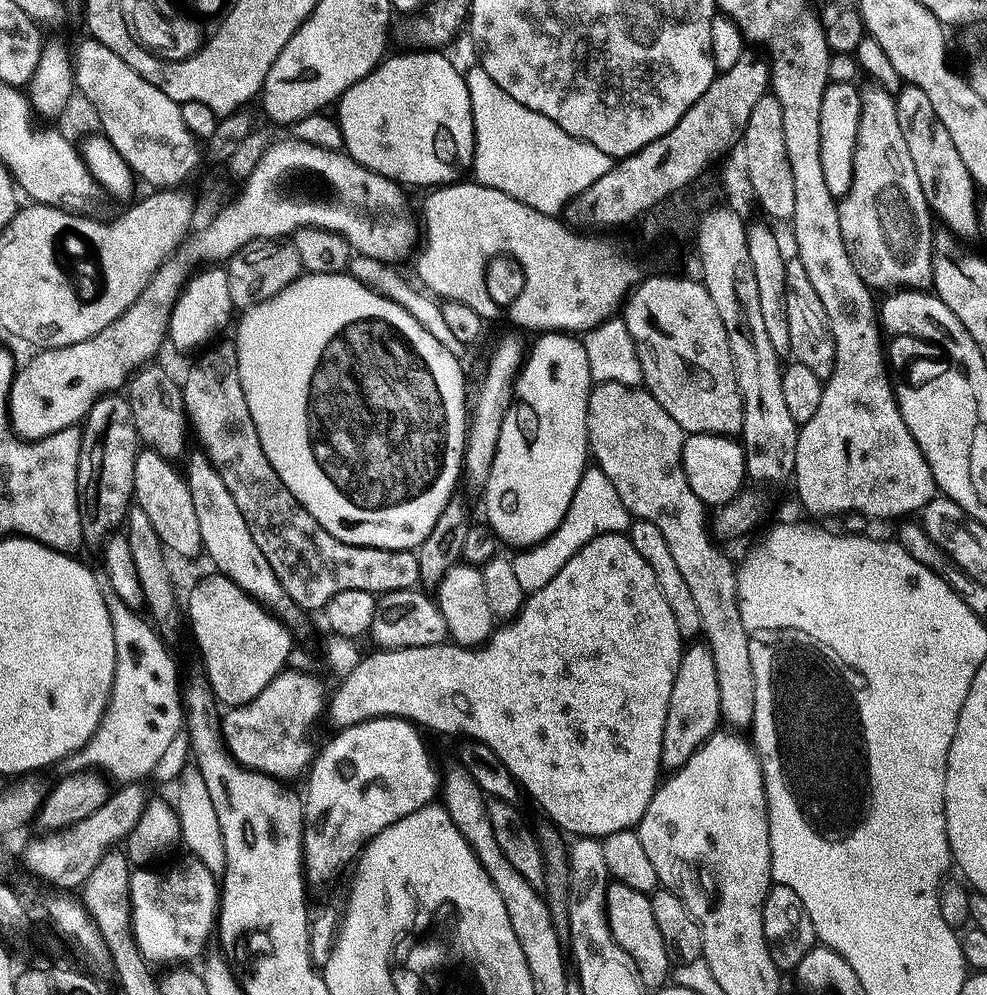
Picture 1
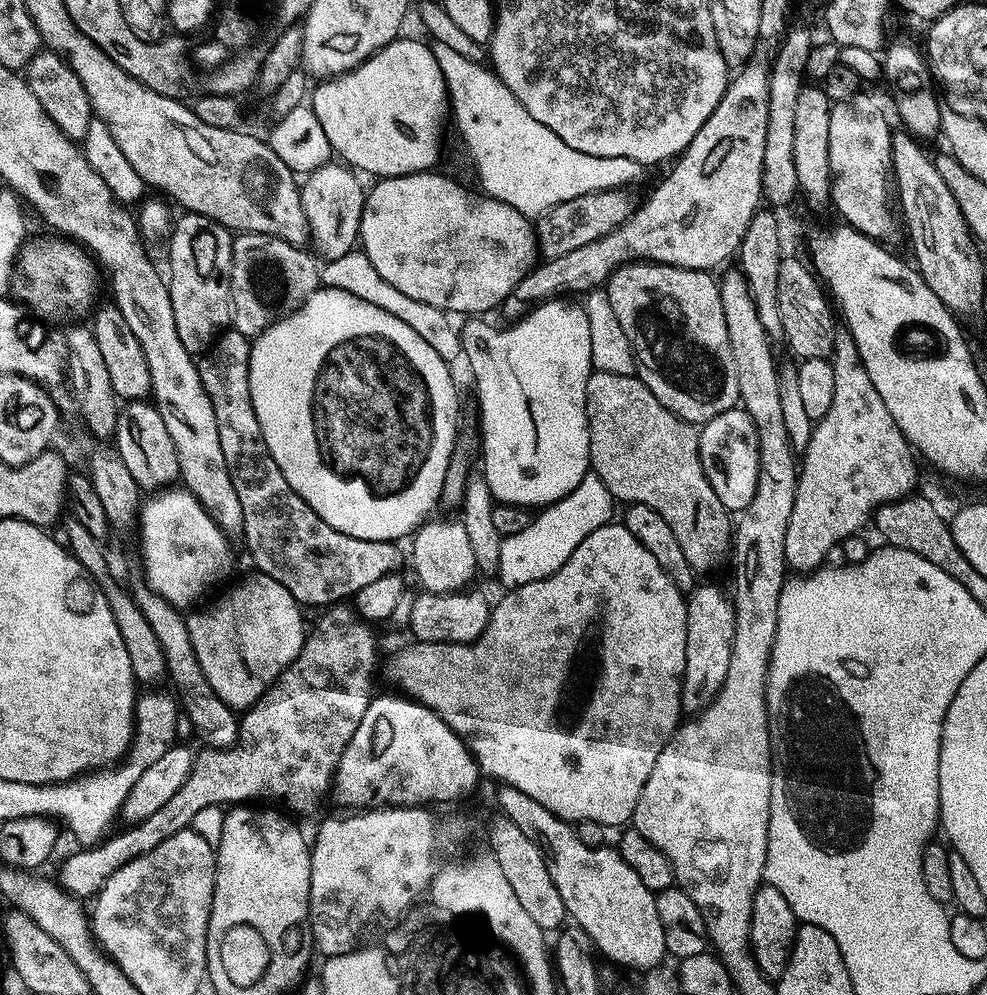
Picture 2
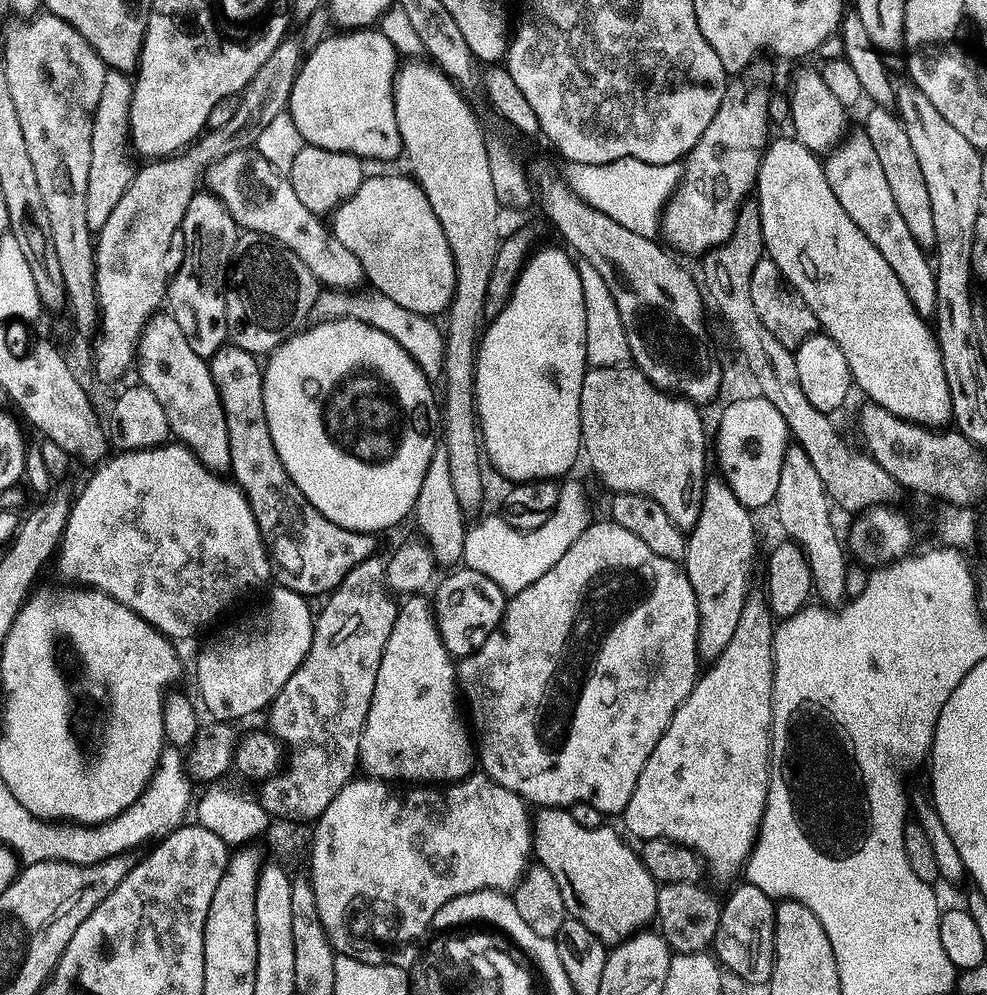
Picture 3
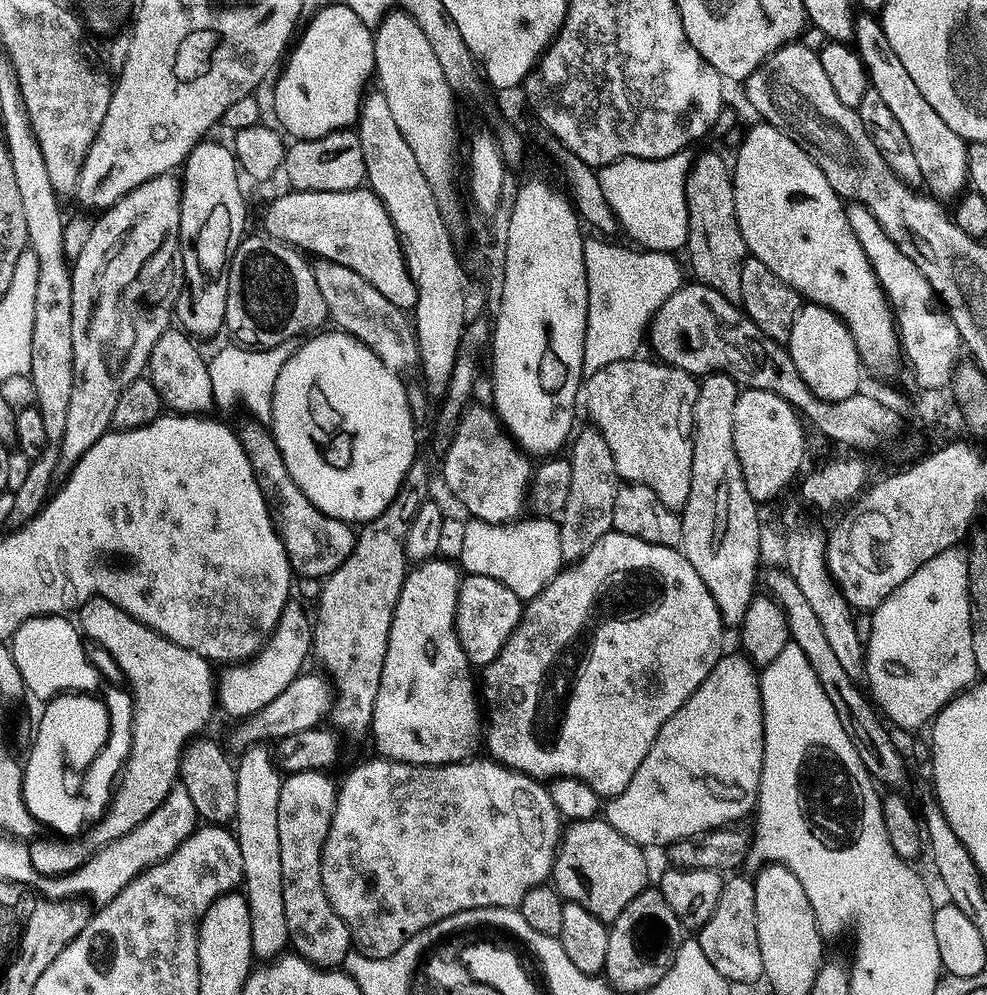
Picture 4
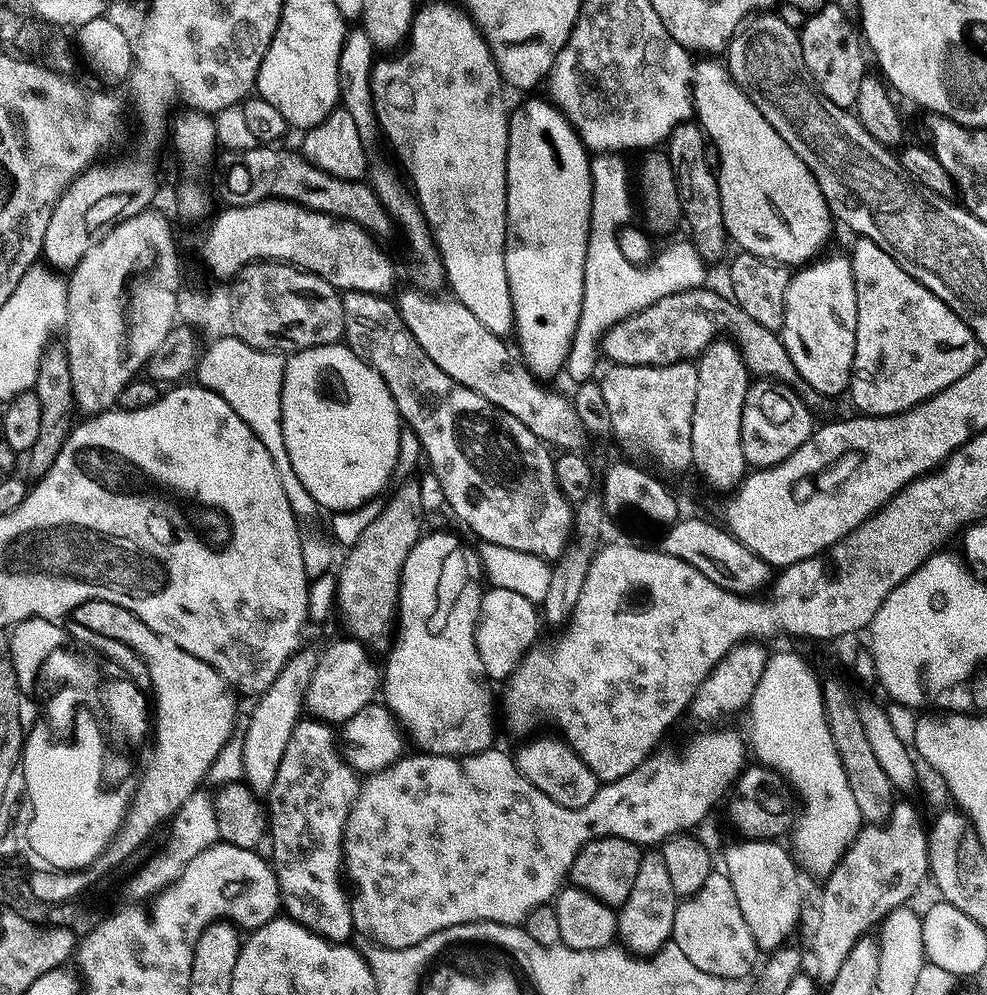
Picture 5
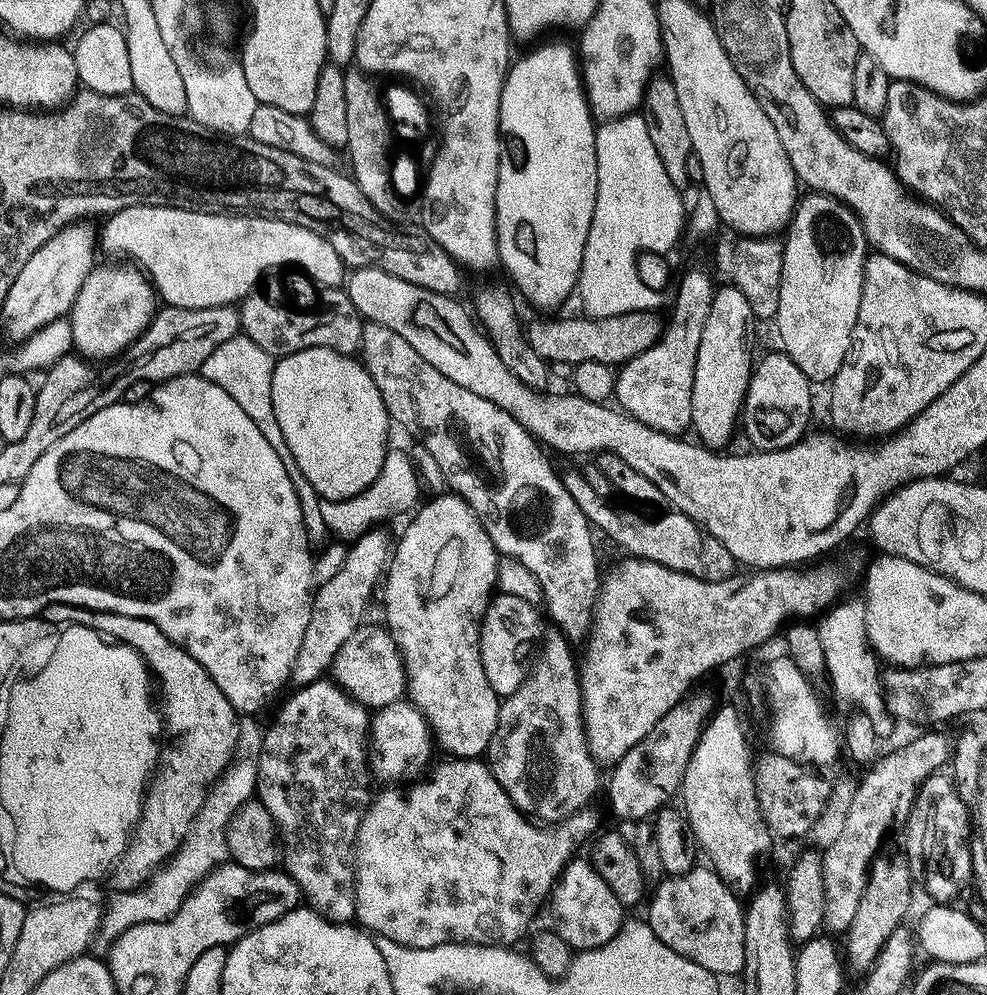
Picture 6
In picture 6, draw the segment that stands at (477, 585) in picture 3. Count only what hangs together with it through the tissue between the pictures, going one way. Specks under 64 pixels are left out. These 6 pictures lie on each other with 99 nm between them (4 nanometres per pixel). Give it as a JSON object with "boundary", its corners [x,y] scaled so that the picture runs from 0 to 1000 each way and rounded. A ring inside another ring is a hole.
{"boundary":[[[510,597],[504,598],[494,611],[486,634],[486,656],[488,669],[492,669],[492,681],[496,681],[496,689],[508,702],[521,698],[539,678],[541,660],[553,638],[552,620],[549,615],[547,620],[547,615],[548,612],[542,607]]]}

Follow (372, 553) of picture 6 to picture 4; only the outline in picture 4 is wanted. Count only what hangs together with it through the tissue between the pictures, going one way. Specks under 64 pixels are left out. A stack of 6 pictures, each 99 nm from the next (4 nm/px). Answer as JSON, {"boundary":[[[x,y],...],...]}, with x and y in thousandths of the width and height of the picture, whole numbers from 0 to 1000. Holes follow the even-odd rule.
{"boundary":[[[257,749],[240,767],[241,810],[237,839],[243,846],[247,867],[246,895],[251,902],[255,932],[255,960],[260,966],[275,967],[291,958],[290,898],[286,886],[286,850],[282,846],[282,813],[288,782],[279,759],[271,749]]]}

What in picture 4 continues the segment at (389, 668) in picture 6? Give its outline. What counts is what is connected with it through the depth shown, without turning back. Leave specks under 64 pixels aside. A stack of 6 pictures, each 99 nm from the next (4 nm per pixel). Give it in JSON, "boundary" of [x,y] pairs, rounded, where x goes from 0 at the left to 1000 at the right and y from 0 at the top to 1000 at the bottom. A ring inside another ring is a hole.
{"boundary":[[[325,676],[306,677],[290,691],[273,710],[250,721],[235,742],[235,752],[239,758],[246,758],[257,749],[283,746],[298,738],[321,733],[336,717],[339,708],[339,694],[335,684]]]}

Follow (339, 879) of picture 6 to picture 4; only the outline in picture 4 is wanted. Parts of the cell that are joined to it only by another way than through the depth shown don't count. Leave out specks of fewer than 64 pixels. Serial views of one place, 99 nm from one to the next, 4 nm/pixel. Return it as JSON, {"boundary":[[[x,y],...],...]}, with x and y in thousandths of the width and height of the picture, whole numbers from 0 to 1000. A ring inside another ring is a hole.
{"boundary":[[[328,774],[316,775],[293,779],[287,785],[282,813],[282,846],[286,850],[286,886],[290,898],[290,931],[295,956],[319,973],[344,975],[352,970],[353,960],[359,955],[359,950],[351,927],[338,919],[338,911],[334,911],[334,903],[330,903],[330,890],[326,890],[328,851],[330,842],[334,842],[342,799],[341,785],[336,785],[332,780],[333,777]]]}

